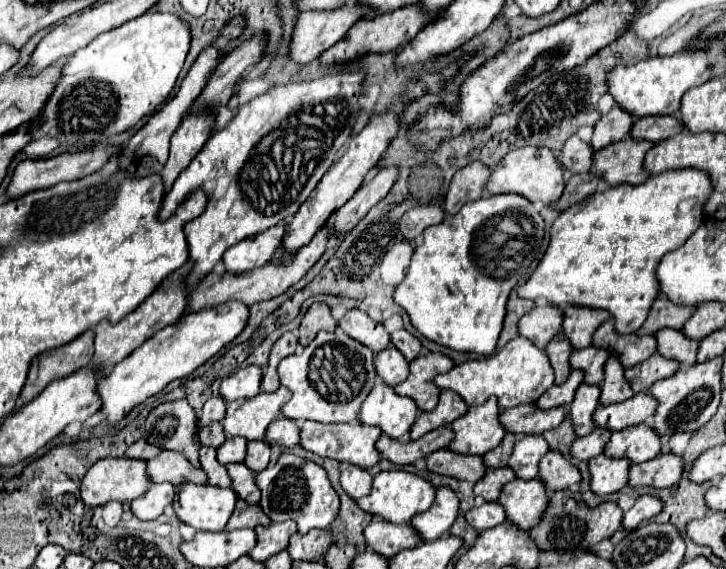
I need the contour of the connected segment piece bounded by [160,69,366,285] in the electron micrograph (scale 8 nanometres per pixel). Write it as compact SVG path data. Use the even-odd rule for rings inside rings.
M358 69L354 73L324 75L314 81L276 85L266 93L240 105L236 117L206 141L200 153L174 181L160 211L160 219L168 219L174 213L176 205L182 203L182 199L186 199L186 195L194 189L206 189L206 195L210 199L206 211L198 219L188 221L184 227L190 249L190 261L194 261L188 285L196 285L204 275L208 275L222 259L228 247L236 245L246 237L252 237L258 231L270 229L272 225L280 223L282 219L294 215L300 209L300 205L310 197L322 175L334 163L336 153L352 135L356 115L360 115L358 97L362 95L364 77L366 73ZM206 183L212 183L212 189L208 189Z

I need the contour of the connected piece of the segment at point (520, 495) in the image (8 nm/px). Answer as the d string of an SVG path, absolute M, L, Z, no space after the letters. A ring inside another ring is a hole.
M514 479L502 487L496 501L504 507L508 523L516 525L522 531L528 531L542 515L542 509L546 509L548 495L538 479Z

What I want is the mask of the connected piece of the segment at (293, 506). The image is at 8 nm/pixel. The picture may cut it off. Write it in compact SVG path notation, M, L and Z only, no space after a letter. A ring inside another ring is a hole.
M282 453L274 465L268 465L262 473L256 473L256 487L262 493L260 507L276 523L292 519L298 525L298 533L304 535L310 529L328 529L338 515L338 495L332 489L326 471L312 463L302 461L292 453Z

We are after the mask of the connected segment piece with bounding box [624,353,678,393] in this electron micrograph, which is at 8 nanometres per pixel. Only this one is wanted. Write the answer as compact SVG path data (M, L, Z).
M656 353L646 359L644 363L626 369L624 377L630 383L630 387L634 389L634 393L642 393L646 391L650 385L654 385L660 379L672 377L678 371L678 363L676 361L666 361L664 357L658 357Z

